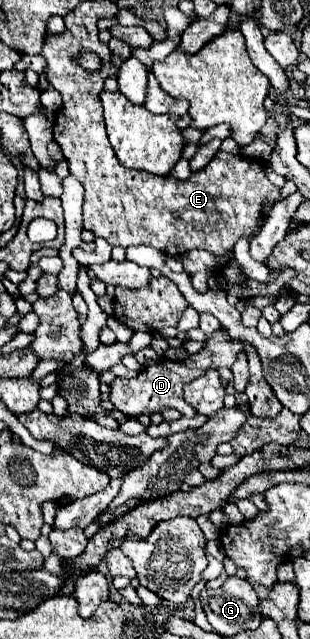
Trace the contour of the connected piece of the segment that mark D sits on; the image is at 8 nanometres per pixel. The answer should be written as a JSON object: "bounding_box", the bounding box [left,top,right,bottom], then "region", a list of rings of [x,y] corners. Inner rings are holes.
{"bounding_box":[110,359,202,417],"region":[[[162,359],[150,367],[144,367],[138,377],[134,379],[122,379],[116,377],[110,383],[110,403],[114,405],[114,409],[118,409],[120,413],[124,413],[126,417],[140,417],[140,415],[152,415],[158,413],[166,407],[170,409],[178,409],[184,417],[194,417],[196,411],[186,405],[184,397],[182,397],[182,387],[190,381],[194,381],[198,375],[202,375],[202,369],[188,369],[182,361],[170,361],[170,359]]]}

